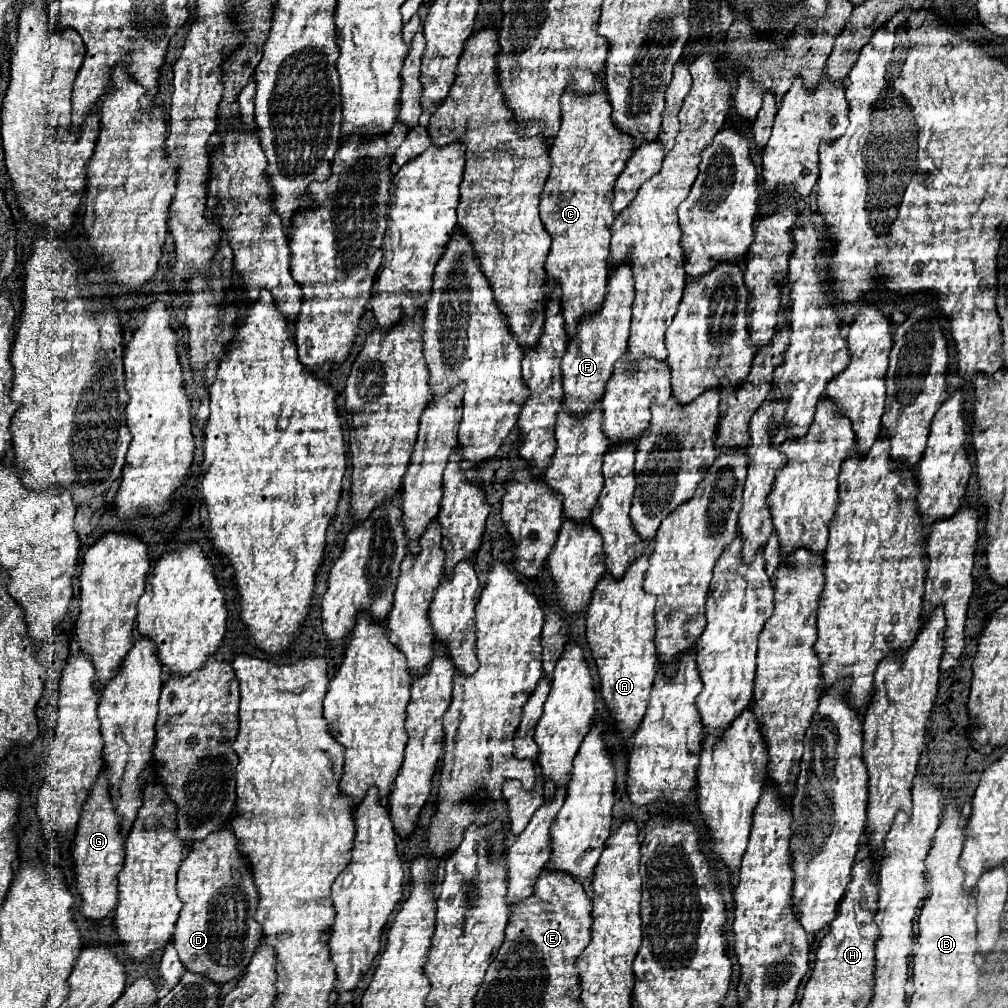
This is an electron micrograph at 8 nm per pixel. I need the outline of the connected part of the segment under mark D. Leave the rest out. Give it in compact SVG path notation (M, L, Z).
M233 814L227 816L219 832L197 840L177 874L177 894L183 900L183 910L175 924L173 944L187 970L205 974L217 984L241 976L263 938L263 928L253 916L259 906L253 870L249 860L241 856L237 836L229 826L231 820Z

